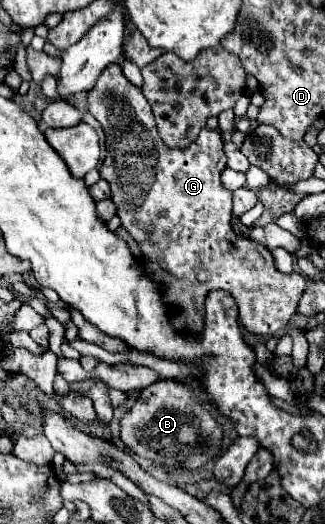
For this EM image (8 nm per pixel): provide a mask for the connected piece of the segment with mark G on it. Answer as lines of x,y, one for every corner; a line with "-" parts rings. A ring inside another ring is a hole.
110,63
110,67
102,71
96,87
88,95
88,103
90,113
100,121
106,135
106,159
100,167
100,179
108,181
110,185
112,201
116,205
116,215
120,217
122,227
140,245
140,267
146,277
150,277
160,289
162,301
170,309
170,325
180,333
198,337
204,327
206,291
228,289
238,303
240,323
246,331
260,337
272,337
286,329
290,317
296,311
306,281
296,271
278,271
270,251
264,245
236,235
230,227
232,193
220,183
220,173
226,167
222,135
214,129
202,129
196,141
188,147
168,147
158,135
156,121
150,105
146,103
146,97
122,75
122,69
116,63

